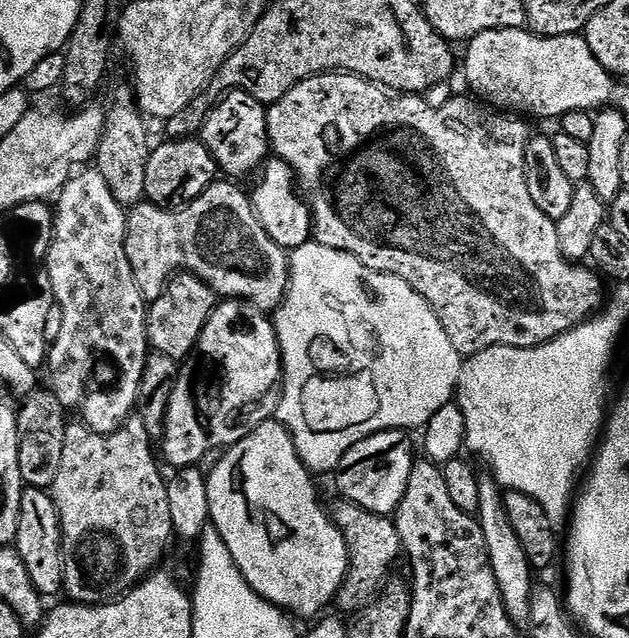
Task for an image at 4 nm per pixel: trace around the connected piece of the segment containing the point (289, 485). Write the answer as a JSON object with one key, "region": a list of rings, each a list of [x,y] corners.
{"region":[[[273,419],[263,421],[260,425],[256,425],[256,427],[253,428],[253,430],[248,433],[245,438],[242,439],[242,441],[236,441],[235,444],[230,445],[228,449],[224,450],[224,452],[220,454],[220,457],[221,462],[219,462],[213,470],[208,470],[207,473],[207,484],[209,487],[209,520],[211,522],[212,528],[217,529],[219,531],[219,535],[223,539],[223,543],[227,543],[227,551],[231,551],[231,559],[235,559],[235,563],[239,567],[239,571],[243,575],[243,579],[247,579],[247,583],[249,584],[249,586],[252,587],[253,590],[255,590],[255,592],[258,593],[258,595],[260,595],[262,599],[264,599],[265,601],[270,601],[272,605],[277,606],[278,609],[284,611],[286,614],[294,615],[293,613],[298,613],[298,615],[301,617],[314,616],[313,618],[316,618],[318,614],[320,614],[322,611],[325,611],[320,611],[320,609],[325,609],[328,607],[328,605],[332,606],[334,604],[337,592],[341,589],[343,579],[346,577],[347,574],[349,574],[349,548],[347,547],[347,543],[343,539],[343,535],[339,531],[339,527],[336,523],[333,522],[330,510],[326,508],[326,506],[324,509],[324,507],[321,506],[320,499],[317,498],[317,489],[315,486],[313,486],[313,481],[315,481],[314,474],[310,473],[309,468],[307,468],[307,466],[302,463],[301,457],[299,456],[299,454],[297,454],[297,448],[295,447],[295,443],[291,438],[289,438],[289,433],[287,430],[285,430],[284,425],[278,423],[276,420]]]}

